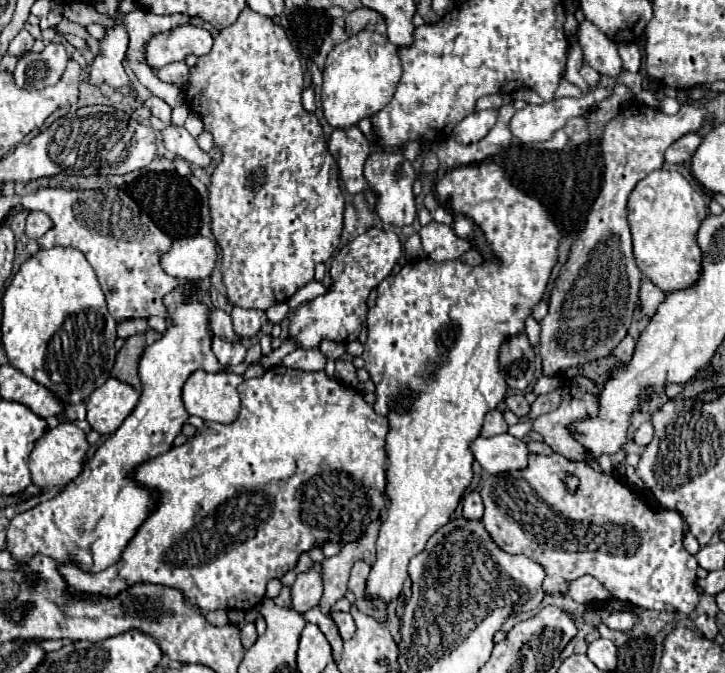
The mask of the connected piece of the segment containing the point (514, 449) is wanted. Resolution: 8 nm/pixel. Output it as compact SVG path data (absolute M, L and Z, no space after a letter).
M499 434L491 438L479 436L471 442L471 452L487 474L521 470L527 466L529 456L525 442L511 434Z

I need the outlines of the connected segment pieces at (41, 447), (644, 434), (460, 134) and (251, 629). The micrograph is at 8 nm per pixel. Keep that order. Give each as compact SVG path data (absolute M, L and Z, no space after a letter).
M67 422L67 424L59 424L53 430L47 430L43 438L35 442L35 448L29 456L29 470L31 470L33 484L39 488L45 488L45 486L65 486L73 482L83 472L87 454L89 454L87 436L75 424Z
M645 422L635 434L633 434L633 442L637 442L637 444L641 444L641 446L647 446L649 442L651 442L651 438L653 438L653 426L651 426L651 422Z
M489 108L489 110L483 110L483 112L473 112L455 126L451 138L461 142L461 144L477 142L483 136L487 136L487 132L495 126L495 122L497 122L497 108Z
M249 622L241 628L241 642L243 642L243 648L251 648L257 640L257 632L255 632L255 624Z

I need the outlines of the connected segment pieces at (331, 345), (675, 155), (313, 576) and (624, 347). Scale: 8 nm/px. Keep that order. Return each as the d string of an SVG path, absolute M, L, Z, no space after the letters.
M323 340L319 344L319 350L323 356L333 358L333 360L339 360L345 354L345 346L341 342L333 342L333 340Z
M695 132L685 134L683 138L679 138L677 142L673 142L673 144L667 148L667 152L665 152L665 162L669 162L669 164L683 164L683 162L687 162L687 160L695 154L695 150L699 148L701 140L703 140L703 138L701 138L699 134L695 134Z
M315 564L309 572L299 574L295 584L291 586L291 610L299 610L299 614L305 614L307 610L315 608L319 604L319 598L323 594L323 582L319 574L321 564Z
M625 336L623 342L613 350L613 356L617 360L621 360L621 362L627 362L631 358L631 354L633 354L633 348L635 348L635 340L631 336Z

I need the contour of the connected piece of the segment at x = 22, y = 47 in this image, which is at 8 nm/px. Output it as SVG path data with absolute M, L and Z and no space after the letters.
M21 30L11 42L9 42L9 48L7 48L7 54L11 56L19 56L19 54L25 54L29 52L33 46L33 38L27 30Z

